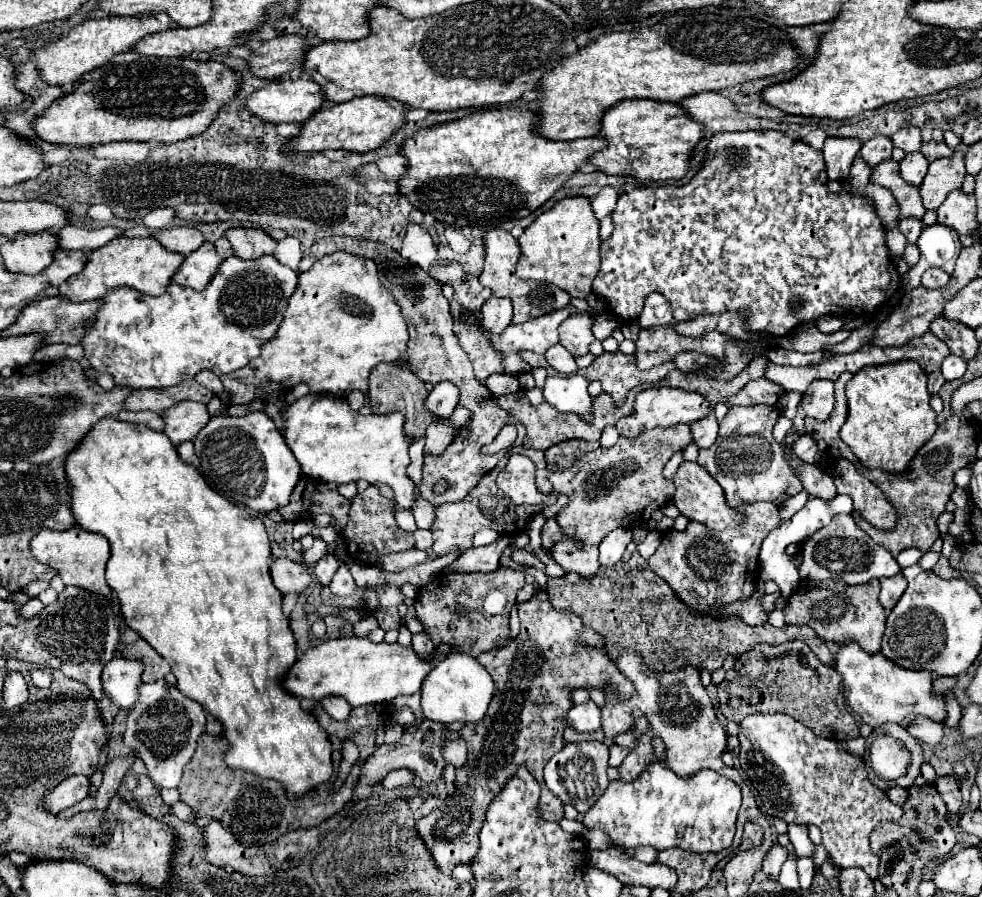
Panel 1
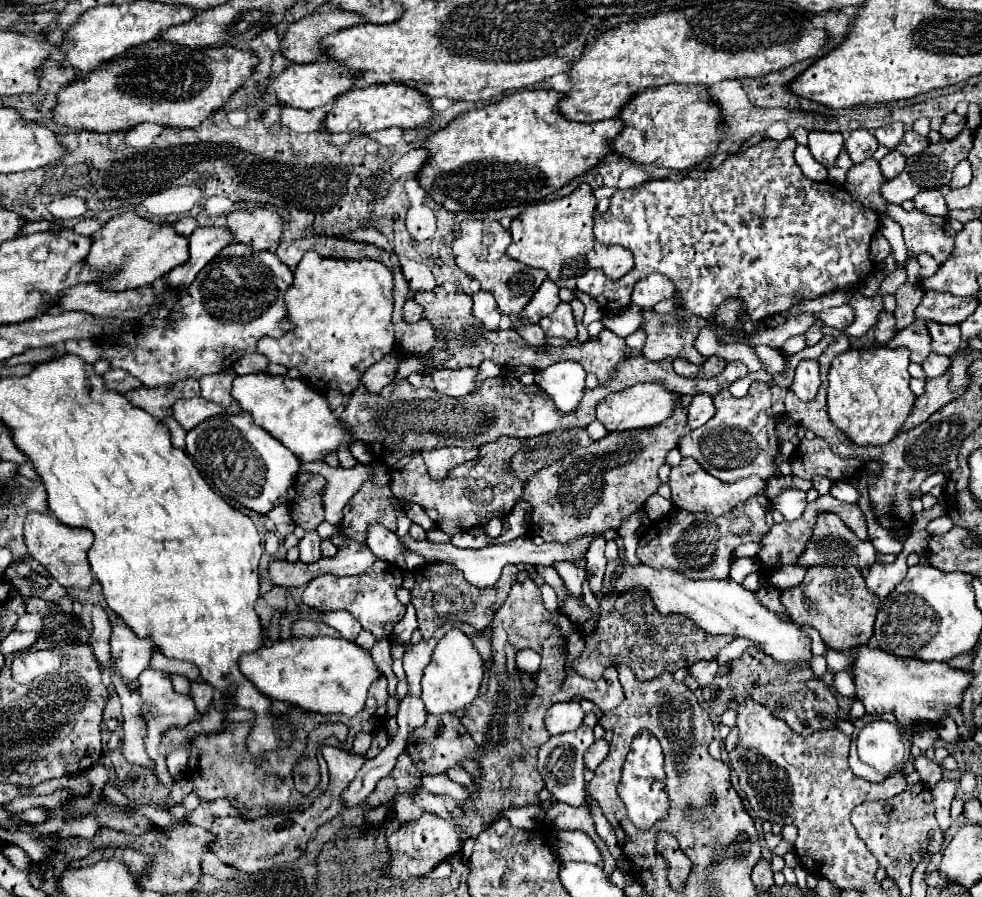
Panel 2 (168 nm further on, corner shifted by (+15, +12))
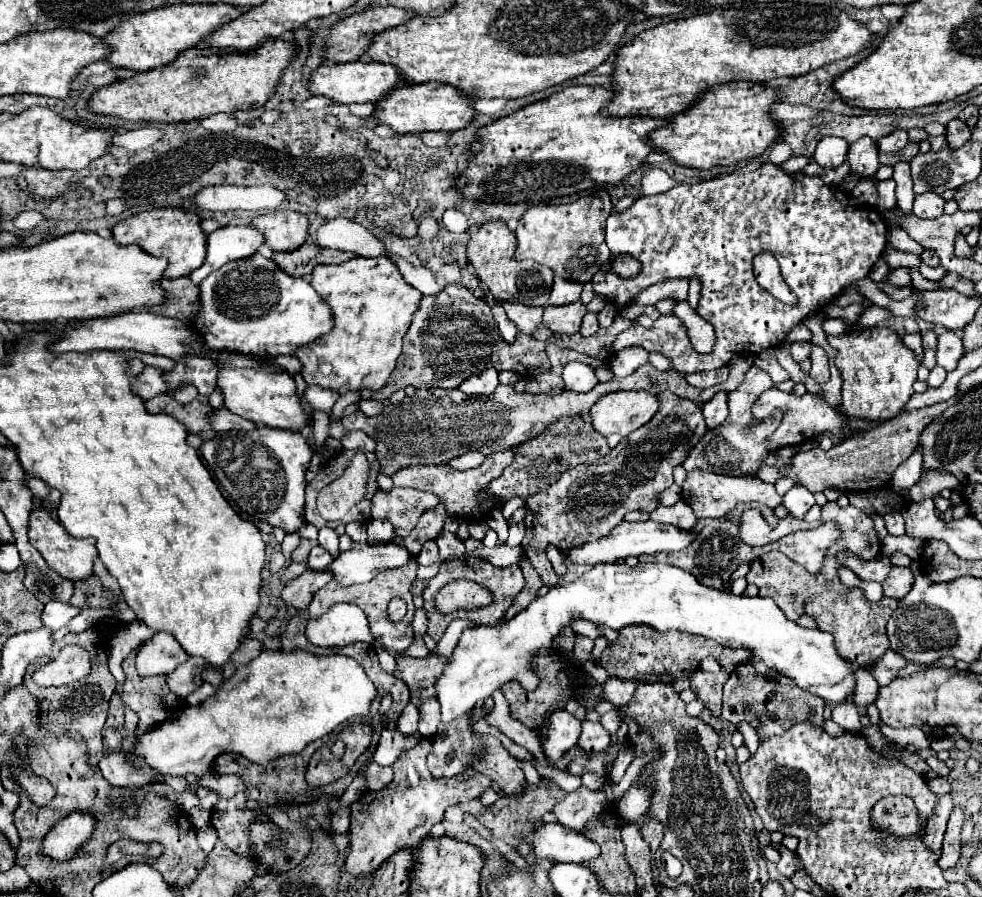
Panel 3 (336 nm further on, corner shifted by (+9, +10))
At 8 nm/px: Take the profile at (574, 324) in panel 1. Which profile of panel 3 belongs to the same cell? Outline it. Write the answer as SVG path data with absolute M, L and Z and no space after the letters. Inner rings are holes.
M572 302L566 306L548 306L544 308L544 326L554 334L576 334L582 324L586 306L582 302Z

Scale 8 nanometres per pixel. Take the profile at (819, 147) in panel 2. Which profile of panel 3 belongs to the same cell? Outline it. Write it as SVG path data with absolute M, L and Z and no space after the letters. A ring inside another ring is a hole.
M824 136L814 152L814 160L822 166L822 168L836 168L846 160L848 154L848 142L842 138L834 138L834 136Z

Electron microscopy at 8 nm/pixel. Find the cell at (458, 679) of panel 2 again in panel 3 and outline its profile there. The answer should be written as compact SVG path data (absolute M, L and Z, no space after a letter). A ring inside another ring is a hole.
M608 562L592 566L572 584L552 588L512 620L464 630L434 686L442 706L442 722L468 714L476 704L510 680L518 680L526 690L536 690L538 676L532 670L534 654L540 648L550 648L552 638L576 616L588 618L594 624L606 624L614 630L628 624L648 624L658 632L684 630L700 634L722 646L752 652L752 656L760 658L768 668L792 678L802 690L826 702L842 702L846 696L854 694L854 670L838 656L832 636L818 628L802 628L790 622L772 598L708 588L690 572L670 564L650 562L630 568L628 564Z

